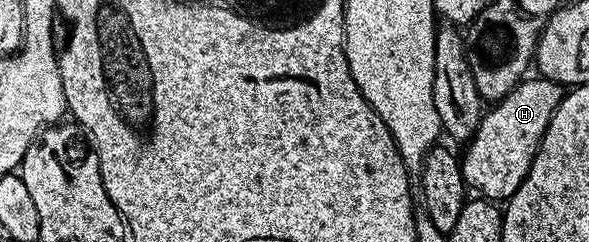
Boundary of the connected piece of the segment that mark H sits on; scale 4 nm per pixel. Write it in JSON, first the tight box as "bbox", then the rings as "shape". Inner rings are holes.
{"bbox":[460,74,563,202],"shape":[[[537,74],[526,78],[496,101],[493,108],[482,115],[472,140],[464,145],[465,157],[460,157],[462,178],[470,189],[478,188],[486,200],[507,202],[519,190],[533,165],[541,140],[555,114],[563,95],[562,85]]]}

